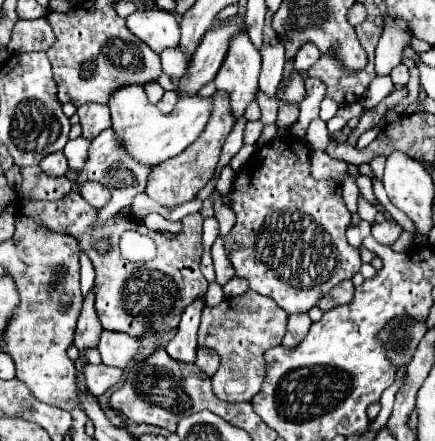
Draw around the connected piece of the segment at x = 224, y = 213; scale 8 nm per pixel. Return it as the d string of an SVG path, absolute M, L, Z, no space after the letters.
M216 201L214 203L214 215L216 215L216 219L218 219L218 223L220 223L220 235L224 237L230 229L232 229L232 225L236 223L236 217L234 217L234 211L232 209L228 209L226 205L222 205L222 201Z

